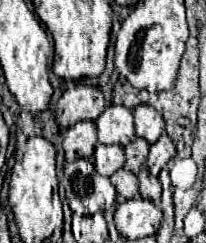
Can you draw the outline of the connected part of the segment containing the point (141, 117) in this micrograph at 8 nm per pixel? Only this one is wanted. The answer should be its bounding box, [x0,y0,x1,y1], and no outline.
[133,105,165,143]

